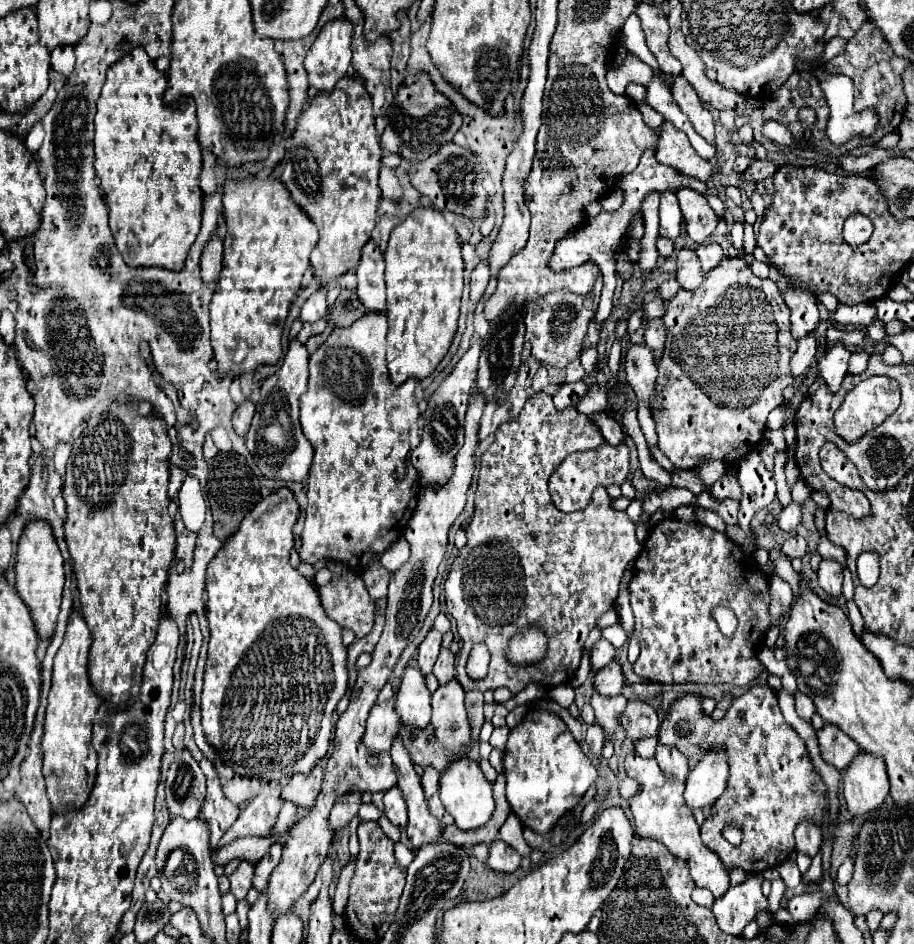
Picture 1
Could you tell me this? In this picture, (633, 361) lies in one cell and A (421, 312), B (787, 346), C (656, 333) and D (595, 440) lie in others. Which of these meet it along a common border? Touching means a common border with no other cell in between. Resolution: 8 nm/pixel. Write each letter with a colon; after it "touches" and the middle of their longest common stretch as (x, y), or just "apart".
A: apart
B: touches (655, 384)
C: touches (649, 348)
D: apart

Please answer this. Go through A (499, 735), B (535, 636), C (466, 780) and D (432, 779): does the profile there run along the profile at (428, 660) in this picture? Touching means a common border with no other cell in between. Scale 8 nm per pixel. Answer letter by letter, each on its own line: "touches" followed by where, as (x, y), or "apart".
A: apart
B: apart
C: apart
D: apart

